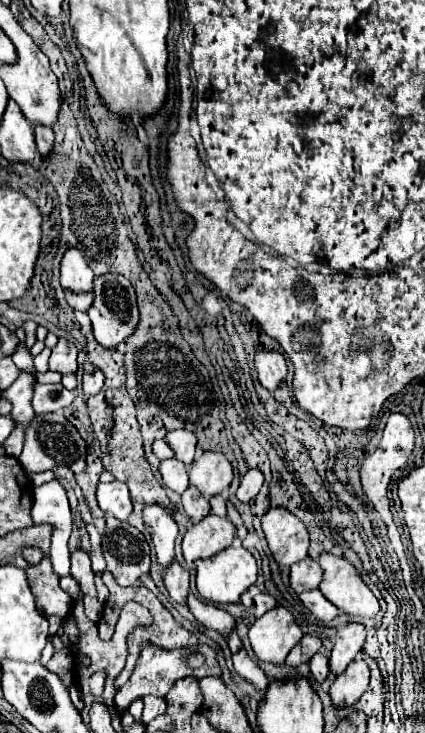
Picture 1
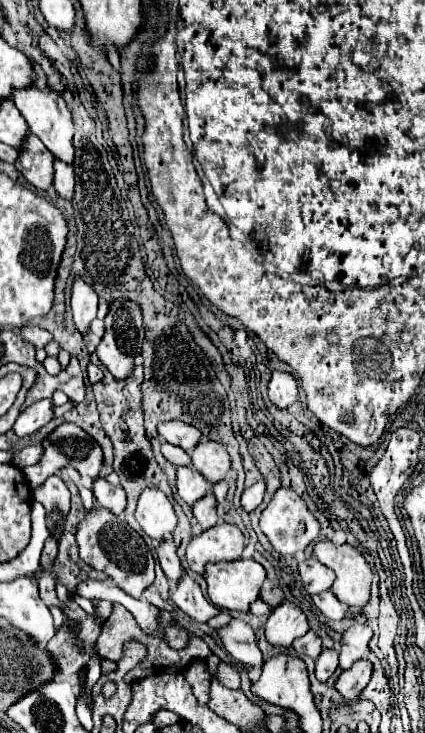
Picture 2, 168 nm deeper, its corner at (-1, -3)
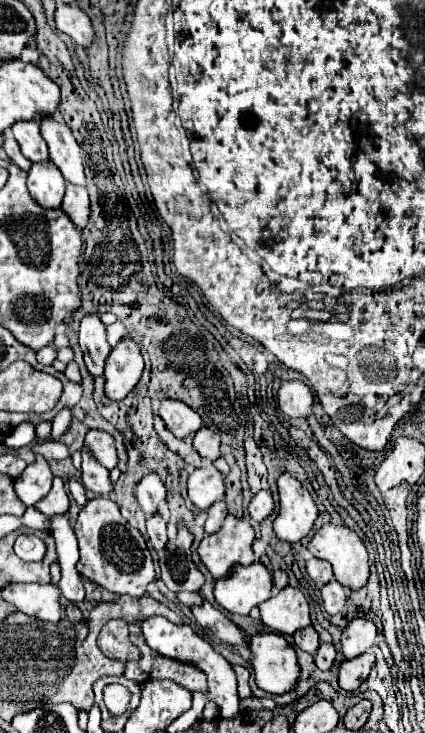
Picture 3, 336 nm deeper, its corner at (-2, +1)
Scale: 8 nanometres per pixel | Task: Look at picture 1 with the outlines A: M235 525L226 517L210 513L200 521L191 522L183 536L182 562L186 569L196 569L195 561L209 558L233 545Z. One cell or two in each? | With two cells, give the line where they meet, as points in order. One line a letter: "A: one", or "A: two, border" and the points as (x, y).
A: one

